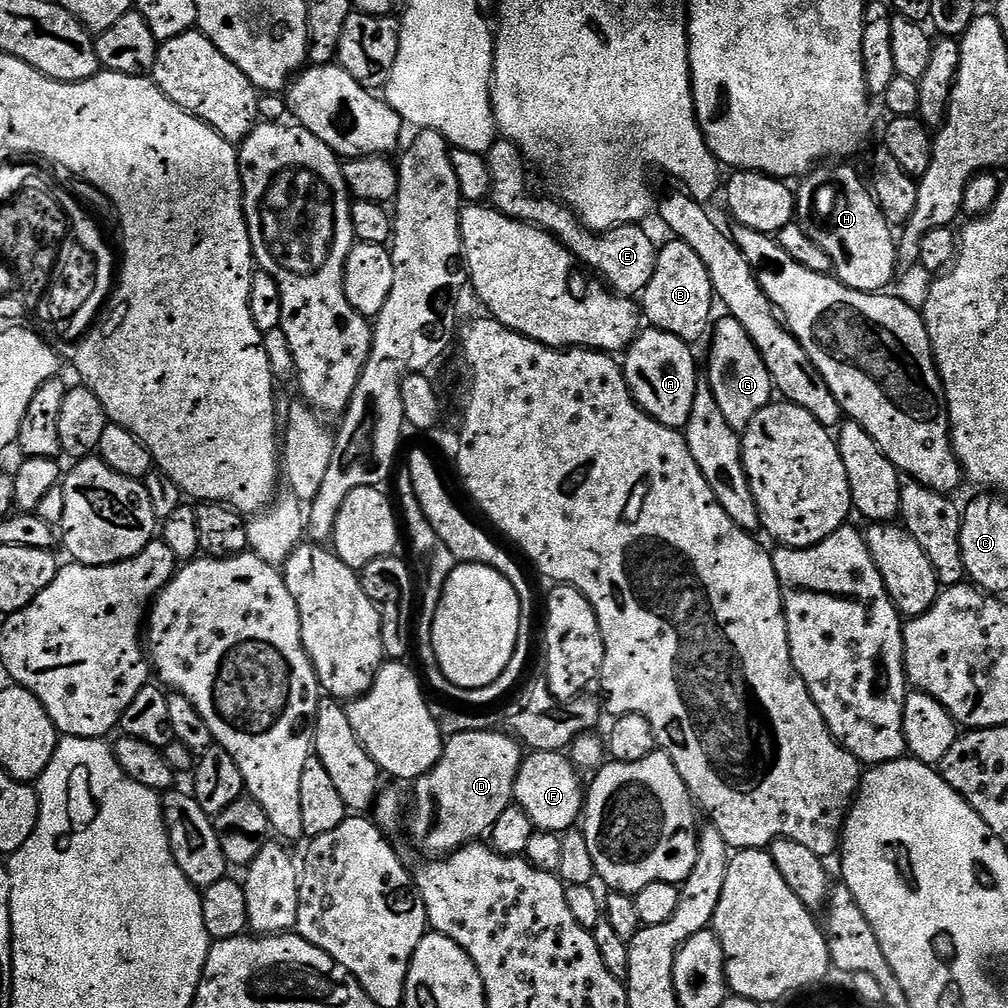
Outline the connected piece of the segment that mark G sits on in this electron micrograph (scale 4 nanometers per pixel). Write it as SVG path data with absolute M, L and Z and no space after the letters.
M727 314L721 316L710 332L712 353L708 356L706 379L714 390L714 398L718 398L718 406L722 406L722 414L726 414L726 422L730 422L734 429L743 430L762 409L773 403L774 385L770 370L764 365L756 343L750 334L746 334L742 322Z

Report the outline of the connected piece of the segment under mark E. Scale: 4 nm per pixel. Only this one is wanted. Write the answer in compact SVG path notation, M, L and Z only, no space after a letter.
M497 139L495 146L486 154L486 159L492 174L490 200L504 215L535 224L561 240L564 247L576 255L577 261L585 269L603 277L613 292L629 298L639 297L643 293L656 269L658 244L643 232L640 224L624 224L621 228L597 234L586 228L580 216L559 199L539 200L536 196L524 196L524 183L528 180L524 173L526 160L520 148L511 140Z

